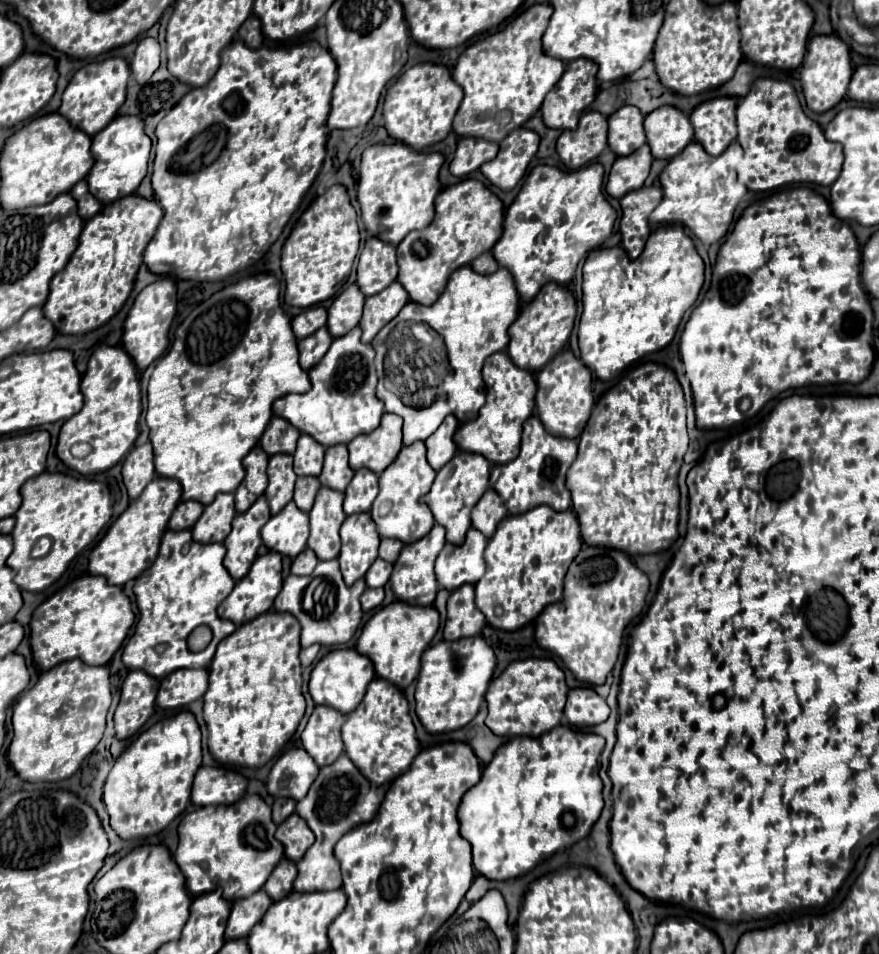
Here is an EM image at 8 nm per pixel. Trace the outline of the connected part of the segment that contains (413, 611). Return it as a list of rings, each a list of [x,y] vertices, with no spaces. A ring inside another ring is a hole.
[[[394,601],[382,609],[378,609],[372,619],[364,625],[356,651],[370,657],[376,669],[376,675],[388,679],[400,689],[406,689],[420,671],[420,657],[424,649],[430,645],[432,637],[440,627],[440,615],[434,607],[408,605],[404,601]]]

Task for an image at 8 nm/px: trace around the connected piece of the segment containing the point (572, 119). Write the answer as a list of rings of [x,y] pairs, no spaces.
[[[574,59],[566,65],[566,71],[562,75],[562,79],[554,85],[554,89],[546,95],[544,103],[542,103],[542,119],[544,125],[550,129],[574,129],[578,125],[578,117],[580,113],[594,101],[596,97],[596,73],[598,73],[598,65],[590,59]]]

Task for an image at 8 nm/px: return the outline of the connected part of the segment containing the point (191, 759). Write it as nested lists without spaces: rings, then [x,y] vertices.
[[[180,711],[142,731],[116,759],[104,785],[104,803],[112,829],[122,839],[160,833],[186,809],[200,763],[200,727],[190,711]]]

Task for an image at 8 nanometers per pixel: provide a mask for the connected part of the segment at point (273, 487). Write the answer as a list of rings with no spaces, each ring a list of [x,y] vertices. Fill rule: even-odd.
[[[272,455],[268,461],[268,477],[270,483],[264,495],[270,503],[270,513],[276,515],[293,499],[296,473],[292,469],[292,455]]]

